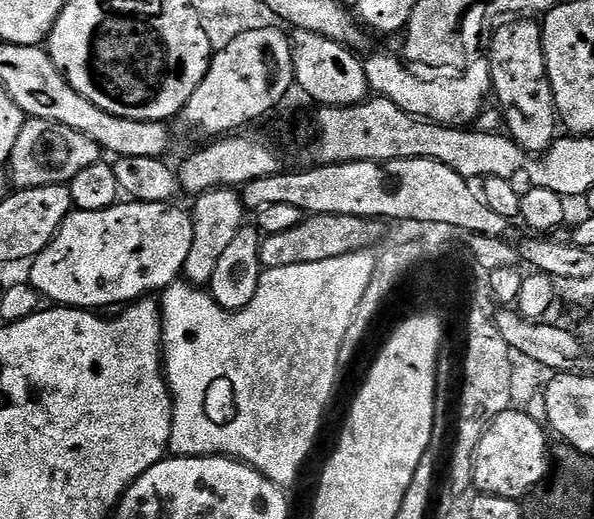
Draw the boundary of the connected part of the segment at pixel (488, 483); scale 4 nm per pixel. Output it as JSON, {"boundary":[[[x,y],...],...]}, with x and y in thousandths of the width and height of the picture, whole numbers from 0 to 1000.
{"boundary":[[[870,788],[842,798],[820,832],[813,832],[813,848],[806,848],[806,863],[796,881],[796,944],[805,952],[877,963],[896,952],[924,911],[928,859],[918,854],[919,823]]]}

